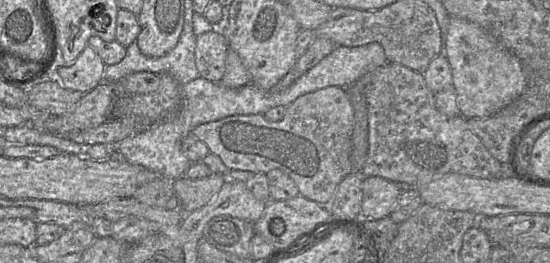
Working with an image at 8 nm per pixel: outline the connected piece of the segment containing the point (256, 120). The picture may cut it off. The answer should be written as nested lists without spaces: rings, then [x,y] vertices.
[[[330,86],[297,98],[293,103],[287,106],[285,115],[279,121],[270,121],[264,116],[264,114],[233,115],[217,121],[200,124],[193,129],[191,134],[203,141],[208,146],[210,153],[219,156],[228,171],[242,170],[251,171],[253,173],[262,172],[267,174],[270,170],[279,169],[295,182],[299,190],[299,195],[319,204],[329,205],[341,180],[354,171],[351,162],[351,142],[353,128],[354,108],[347,95],[347,90],[338,86]]]

